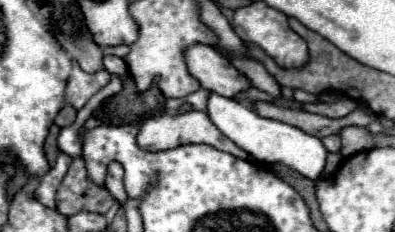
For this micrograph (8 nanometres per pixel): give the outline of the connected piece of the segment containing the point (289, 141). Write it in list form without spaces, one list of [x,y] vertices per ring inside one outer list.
[[[210,93],[210,97],[208,97],[208,115],[210,115],[212,123],[232,143],[236,143],[240,149],[244,149],[248,155],[252,155],[260,163],[282,163],[308,179],[318,179],[318,175],[324,169],[328,151],[324,149],[322,141],[314,135],[304,133],[298,127],[260,117],[260,115],[256,115],[256,111],[252,107],[238,103],[234,99],[228,99],[228,97],[216,95],[216,93]]]

